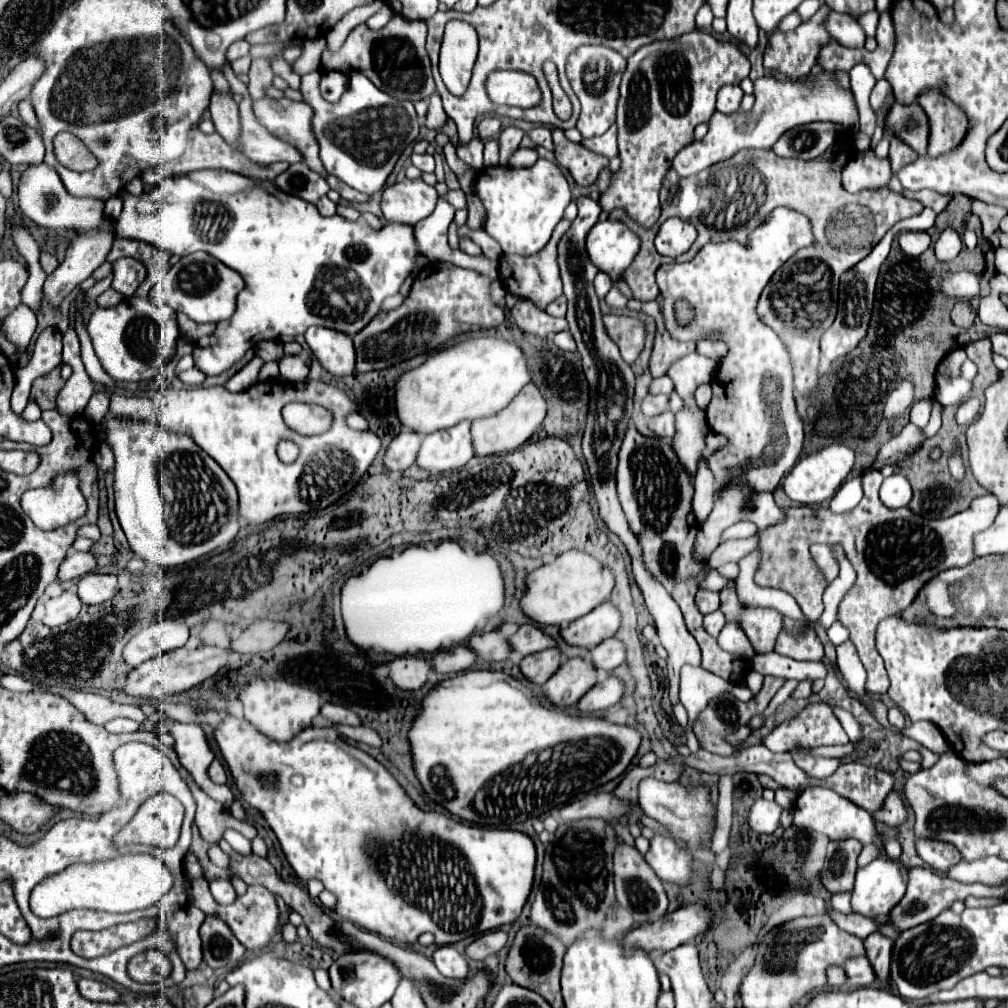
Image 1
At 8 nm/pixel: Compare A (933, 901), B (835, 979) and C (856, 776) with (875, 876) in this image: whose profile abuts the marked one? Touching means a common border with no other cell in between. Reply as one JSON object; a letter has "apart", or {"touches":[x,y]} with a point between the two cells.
{"A":{"touches":[900,898]},"B":"apart","C":"apart"}

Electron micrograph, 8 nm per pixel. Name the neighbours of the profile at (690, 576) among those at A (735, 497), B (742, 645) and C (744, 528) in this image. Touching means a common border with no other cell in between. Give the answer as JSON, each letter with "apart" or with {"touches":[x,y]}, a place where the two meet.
{"A":{"touches":[694,546]},"B":{"touches":[731,651]},"C":"apart"}

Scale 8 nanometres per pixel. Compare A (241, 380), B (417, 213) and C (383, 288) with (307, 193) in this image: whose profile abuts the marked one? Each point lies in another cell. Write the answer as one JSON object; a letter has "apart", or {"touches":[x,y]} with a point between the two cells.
{"A":"apart","B":"apart","C":{"touches":[291,195]}}

